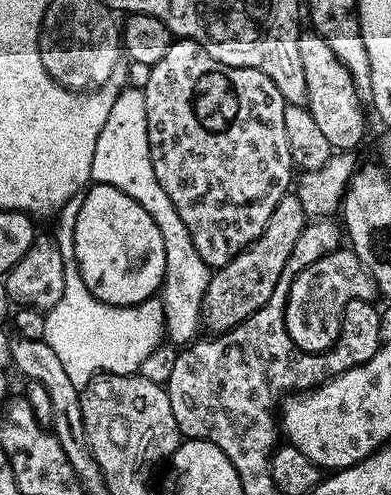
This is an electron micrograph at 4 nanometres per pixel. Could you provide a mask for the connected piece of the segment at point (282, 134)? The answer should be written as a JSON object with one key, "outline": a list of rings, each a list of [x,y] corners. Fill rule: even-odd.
{"outline":[[[183,38],[177,39],[170,46],[170,50],[166,50],[166,54],[162,54],[162,58],[158,58],[158,62],[151,65],[147,72],[148,81],[142,84],[142,91],[146,98],[146,126],[150,142],[150,162],[154,166],[154,174],[158,182],[162,182],[162,190],[170,194],[170,202],[174,202],[174,210],[178,210],[178,218],[186,222],[186,230],[190,230],[190,238],[202,260],[208,264],[209,269],[224,268],[238,254],[242,254],[242,250],[250,247],[260,237],[262,230],[266,230],[270,216],[274,214],[274,206],[278,206],[278,202],[282,202],[282,198],[289,195],[291,188],[288,187],[291,184],[293,187],[294,165],[290,158],[290,146],[286,142],[286,122],[284,121],[286,97],[280,93],[281,85],[271,80],[266,74],[262,74],[257,68],[226,66],[210,58],[210,54],[206,54],[206,50],[198,46],[198,42]]]}

